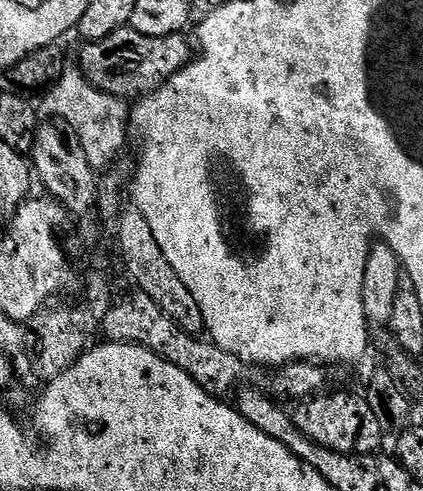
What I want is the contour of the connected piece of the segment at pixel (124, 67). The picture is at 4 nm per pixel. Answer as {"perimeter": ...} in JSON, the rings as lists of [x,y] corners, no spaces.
{"perimeter":[[[128,24],[110,32],[104,39],[89,41],[84,47],[78,63],[84,79],[102,92],[113,94],[121,100],[147,95],[190,61],[188,44],[179,33],[164,38],[151,38],[133,30]]]}

